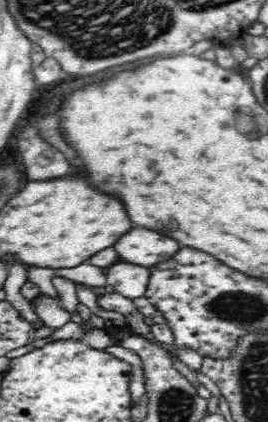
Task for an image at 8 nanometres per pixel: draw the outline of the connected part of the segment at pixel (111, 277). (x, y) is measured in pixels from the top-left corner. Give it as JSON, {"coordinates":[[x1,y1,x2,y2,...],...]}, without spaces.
{"coordinates":[[117,263,105,269,106,280,116,293,137,299,143,297,149,285,151,272,148,267,134,263]]}

